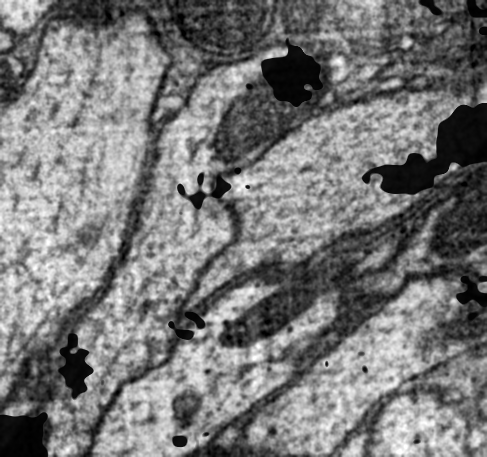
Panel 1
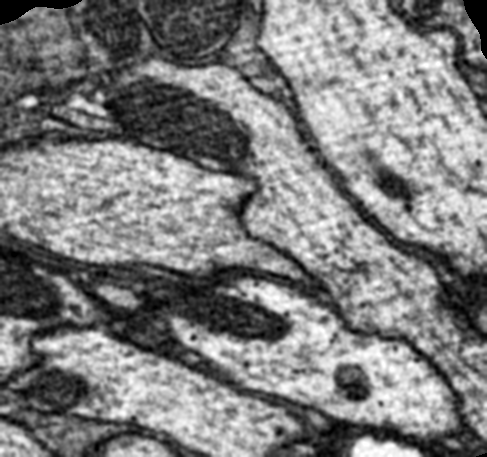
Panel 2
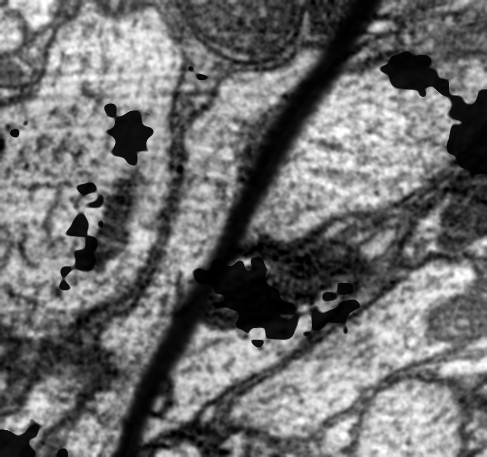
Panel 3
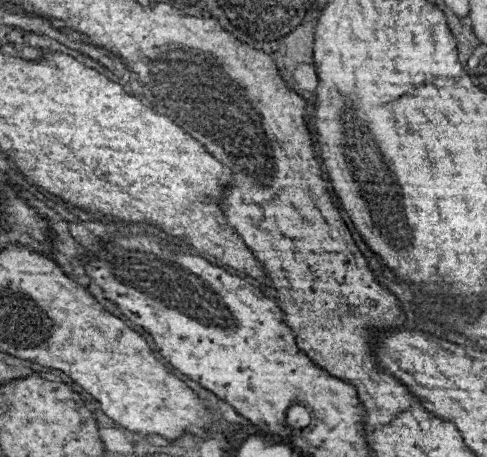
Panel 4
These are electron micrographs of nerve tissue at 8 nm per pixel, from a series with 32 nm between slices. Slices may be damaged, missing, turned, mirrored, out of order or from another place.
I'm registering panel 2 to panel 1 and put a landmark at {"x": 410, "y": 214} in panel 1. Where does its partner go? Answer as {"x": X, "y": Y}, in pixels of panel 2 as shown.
{"x": 80, "y": 267}

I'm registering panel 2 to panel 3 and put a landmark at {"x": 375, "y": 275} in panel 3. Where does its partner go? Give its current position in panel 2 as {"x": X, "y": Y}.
{"x": 126, "y": 320}

